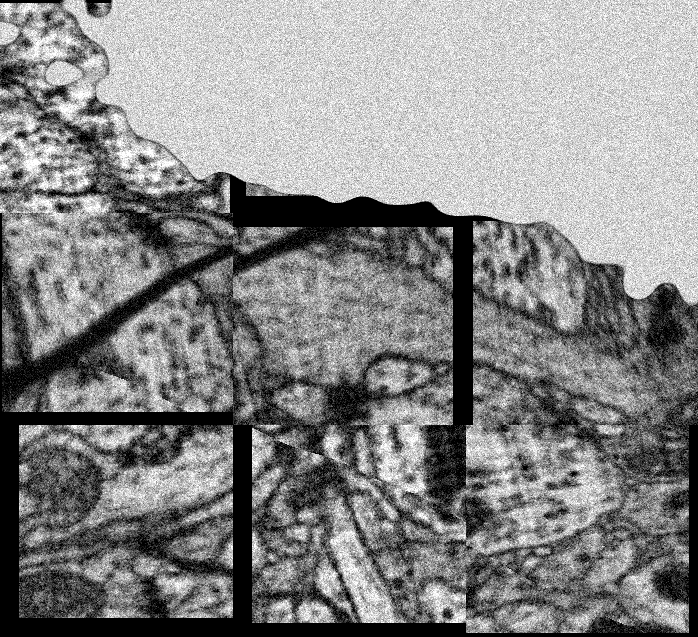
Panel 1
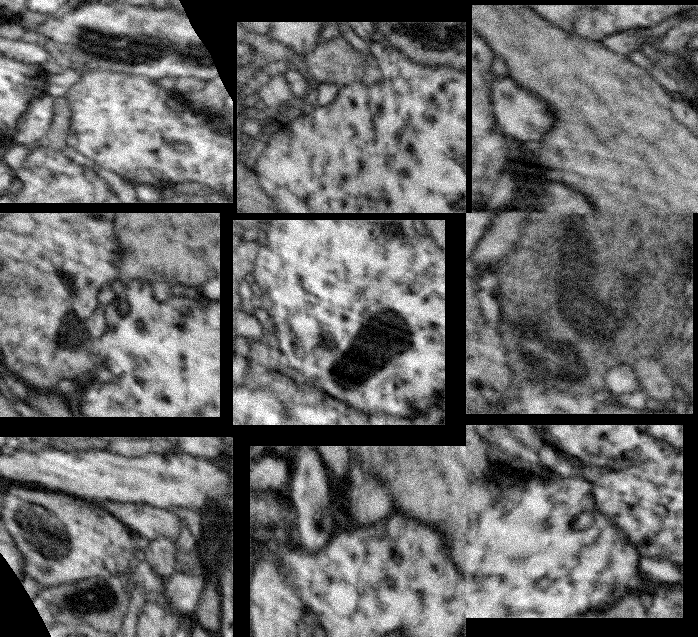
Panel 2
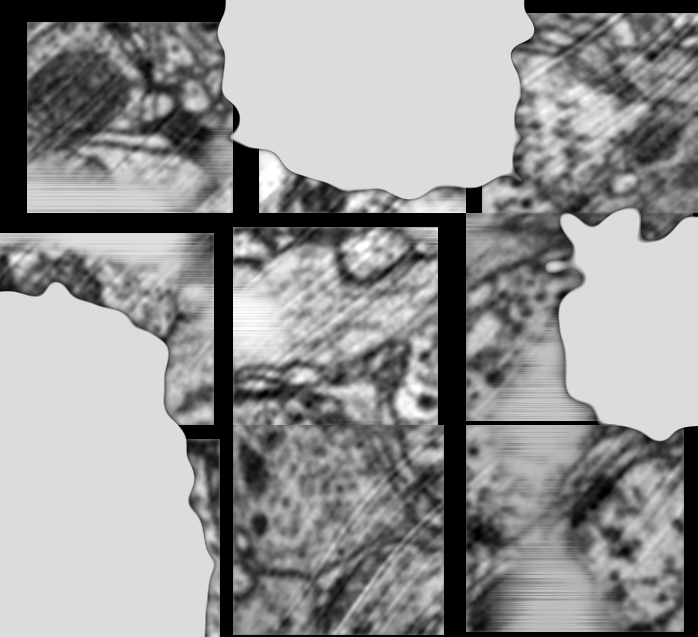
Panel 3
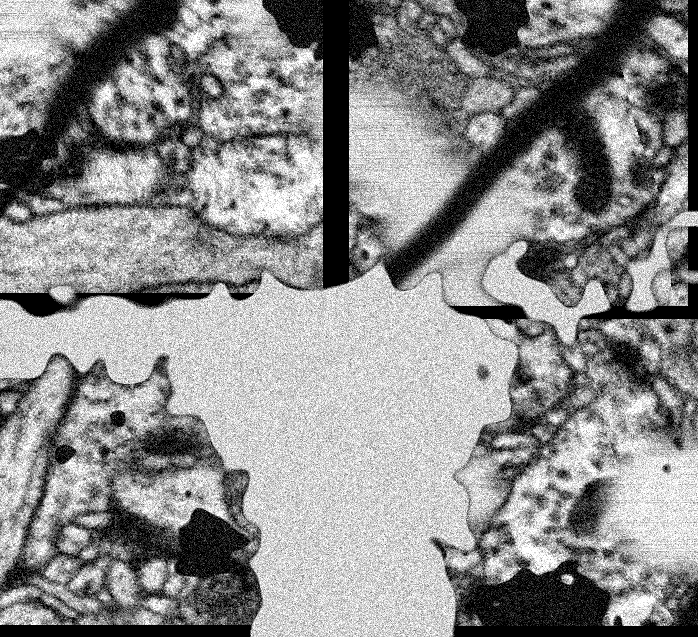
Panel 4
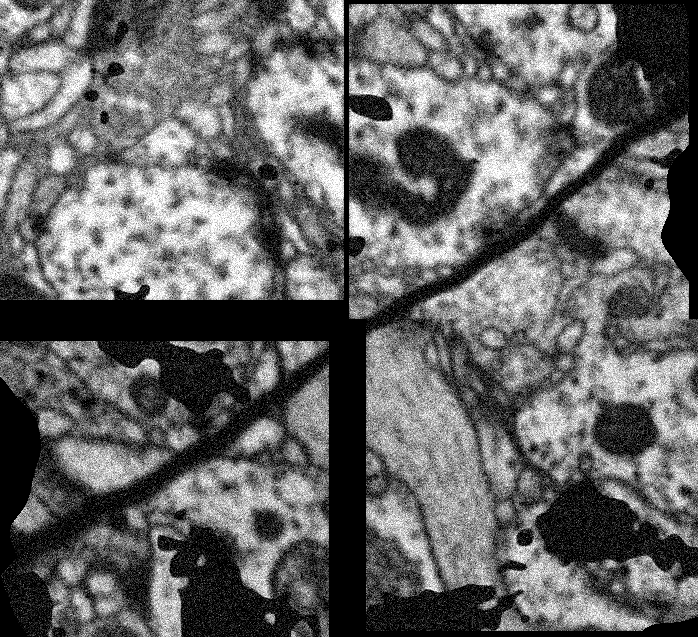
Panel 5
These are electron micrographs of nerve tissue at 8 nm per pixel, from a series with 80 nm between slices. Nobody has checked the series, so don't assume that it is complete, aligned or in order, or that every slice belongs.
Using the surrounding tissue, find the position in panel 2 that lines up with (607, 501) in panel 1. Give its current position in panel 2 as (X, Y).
(275, 228)

